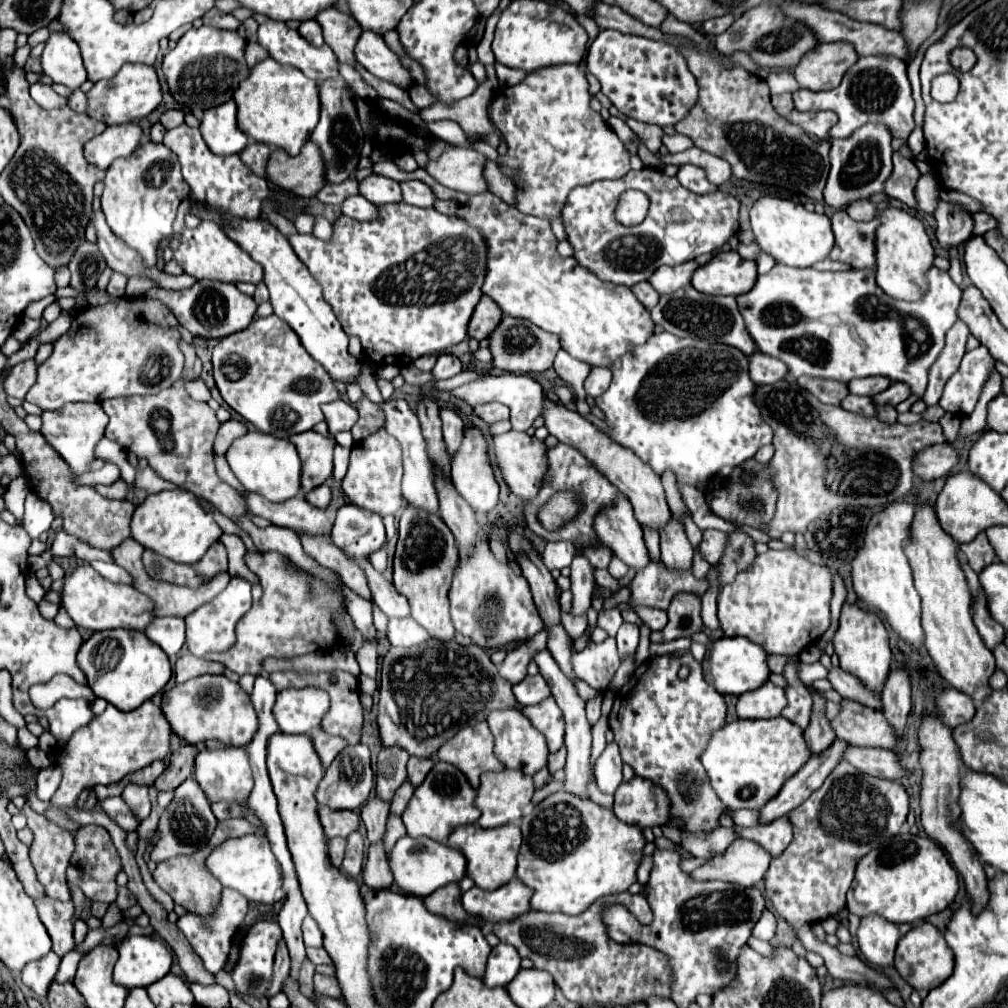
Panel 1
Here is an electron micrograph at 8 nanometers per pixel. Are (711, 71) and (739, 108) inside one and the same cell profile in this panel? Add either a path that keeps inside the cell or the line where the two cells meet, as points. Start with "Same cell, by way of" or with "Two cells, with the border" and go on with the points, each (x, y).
Same cell, by way of (716, 92)

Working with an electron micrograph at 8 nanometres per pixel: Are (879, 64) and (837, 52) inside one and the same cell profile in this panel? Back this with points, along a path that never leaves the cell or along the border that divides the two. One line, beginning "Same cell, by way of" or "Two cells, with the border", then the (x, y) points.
Two cells, with the border (800, 88), (818, 92), (835, 89), (835, 87), (841, 84), (845, 73), (857, 63), (860, 56)

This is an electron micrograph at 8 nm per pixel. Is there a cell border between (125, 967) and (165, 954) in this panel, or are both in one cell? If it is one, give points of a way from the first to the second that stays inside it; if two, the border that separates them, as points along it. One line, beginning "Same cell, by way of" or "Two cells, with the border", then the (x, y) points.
Same cell, by way of (128, 966), (143, 969)

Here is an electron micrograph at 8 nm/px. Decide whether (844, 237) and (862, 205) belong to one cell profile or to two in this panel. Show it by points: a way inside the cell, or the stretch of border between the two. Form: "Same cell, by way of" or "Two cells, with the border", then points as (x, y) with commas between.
Two cells, with the border (844, 209), (847, 212), (847, 215), (850, 215), (851, 219), (854, 219), (855, 221), (869, 222), (876, 218)

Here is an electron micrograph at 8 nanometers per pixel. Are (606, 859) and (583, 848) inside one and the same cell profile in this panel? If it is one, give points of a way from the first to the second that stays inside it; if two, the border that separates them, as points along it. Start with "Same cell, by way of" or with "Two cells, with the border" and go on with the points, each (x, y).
Same cell, by way of (598, 847)

